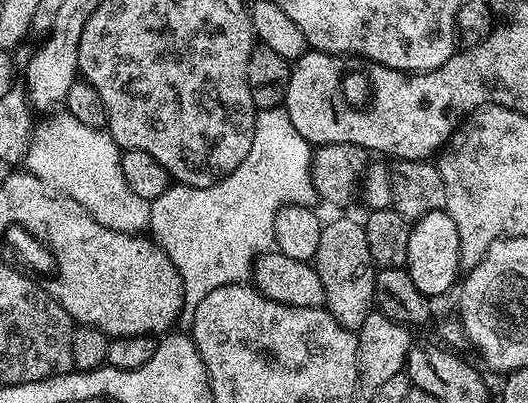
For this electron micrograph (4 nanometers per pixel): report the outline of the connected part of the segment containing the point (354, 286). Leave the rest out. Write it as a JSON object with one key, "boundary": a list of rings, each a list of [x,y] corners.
{"boundary":[[[342,216],[339,220],[327,219],[322,226],[320,234],[320,247],[316,250],[312,261],[316,274],[320,274],[320,282],[324,282],[324,294],[326,295],[325,309],[340,322],[349,332],[357,333],[360,326],[364,326],[364,318],[368,318],[370,313],[375,311],[374,302],[374,274],[376,265],[372,254],[368,250],[368,238],[365,227],[348,217]]]}

